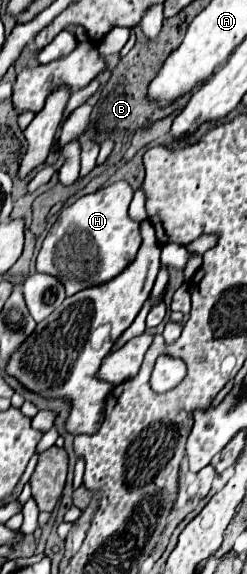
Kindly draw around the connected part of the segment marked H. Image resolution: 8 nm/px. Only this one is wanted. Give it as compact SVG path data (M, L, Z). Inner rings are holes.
M115 182L65 206L37 254L37 272L59 276L67 296L115 278L135 258L141 246L139 224L127 214L131 198L131 186L127 182Z

